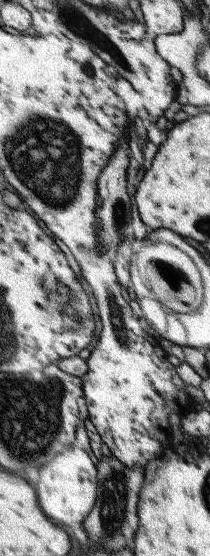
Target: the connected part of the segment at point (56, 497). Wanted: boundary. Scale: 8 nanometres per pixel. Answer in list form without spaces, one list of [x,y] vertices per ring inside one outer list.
[[[71,443],[64,453],[56,455],[56,459],[40,468],[40,481],[36,491],[40,491],[40,503],[44,503],[44,511],[52,515],[54,521],[64,523],[68,527],[82,525],[96,503],[98,487],[97,467],[90,455]]]

